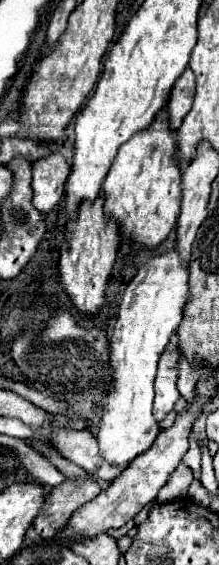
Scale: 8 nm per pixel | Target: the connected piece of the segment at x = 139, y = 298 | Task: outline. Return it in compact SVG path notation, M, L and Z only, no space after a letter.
M176 248L166 254L150 258L140 266L138 274L128 282L120 308L116 326L110 338L110 364L112 364L112 388L104 404L104 416L98 426L98 444L100 454L112 462L126 466L136 456L146 452L160 428L152 416L154 400L154 376L158 360L170 342L170 336L176 334L176 328L182 320L186 302L190 300L190 282L188 270L180 260Z

